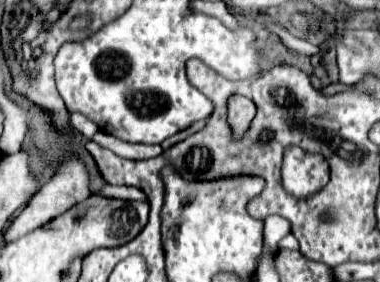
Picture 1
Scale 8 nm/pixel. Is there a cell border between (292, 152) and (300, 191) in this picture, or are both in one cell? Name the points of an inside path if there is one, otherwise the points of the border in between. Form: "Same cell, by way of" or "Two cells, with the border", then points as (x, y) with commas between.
Same cell, by way of (289, 170)

